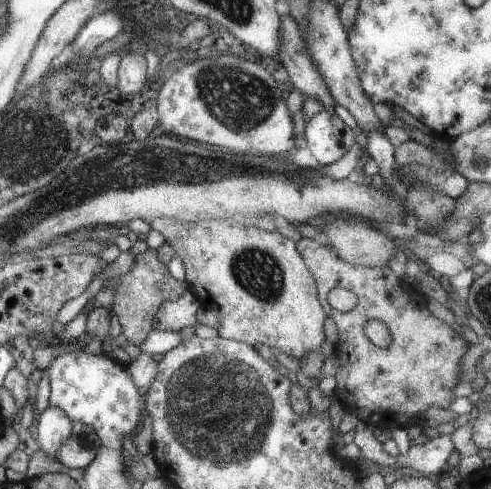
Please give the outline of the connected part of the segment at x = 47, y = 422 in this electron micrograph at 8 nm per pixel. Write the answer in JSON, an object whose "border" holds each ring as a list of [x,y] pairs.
{"border":[[[49,406],[35,419],[38,444],[51,459],[57,459],[62,445],[72,434],[73,422],[58,407]]]}

